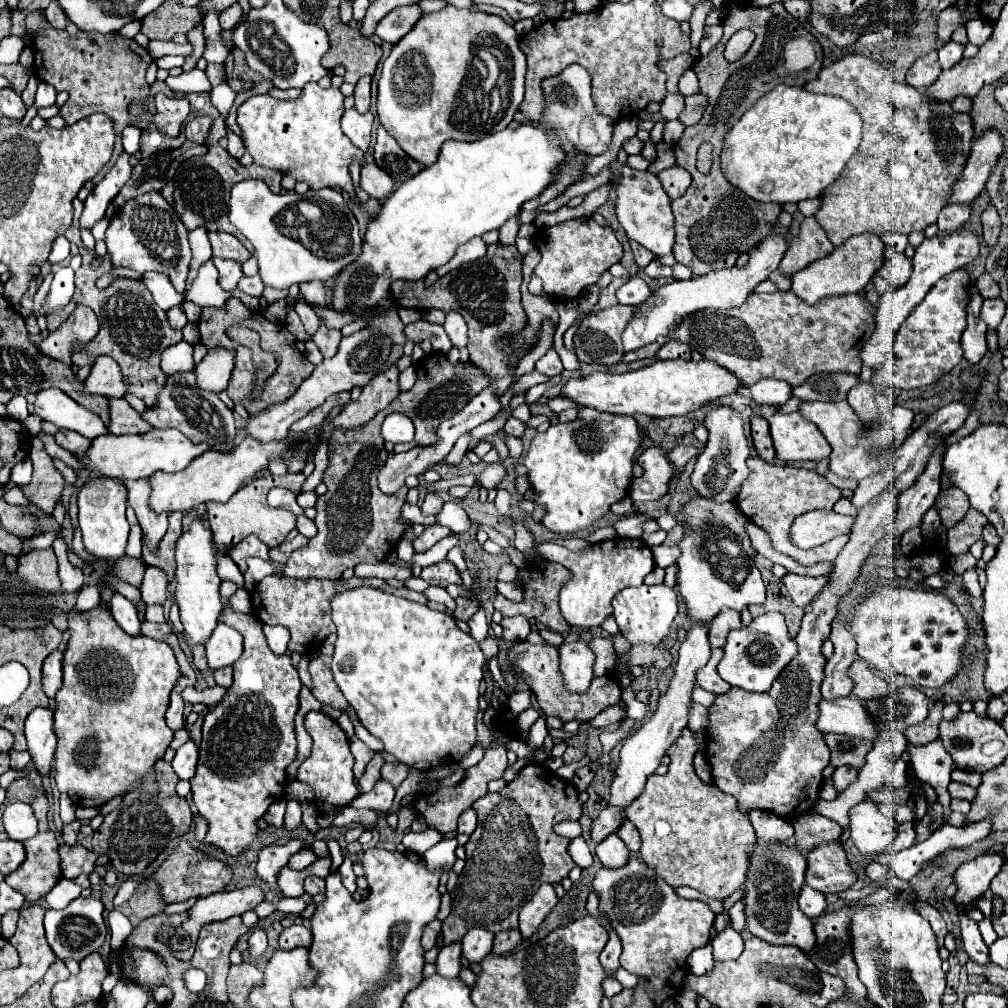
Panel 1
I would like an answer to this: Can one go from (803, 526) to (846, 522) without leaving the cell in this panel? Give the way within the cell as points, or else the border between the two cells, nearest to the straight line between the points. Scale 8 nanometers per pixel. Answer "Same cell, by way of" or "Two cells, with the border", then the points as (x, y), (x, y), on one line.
Same cell, by way of (824, 523)

